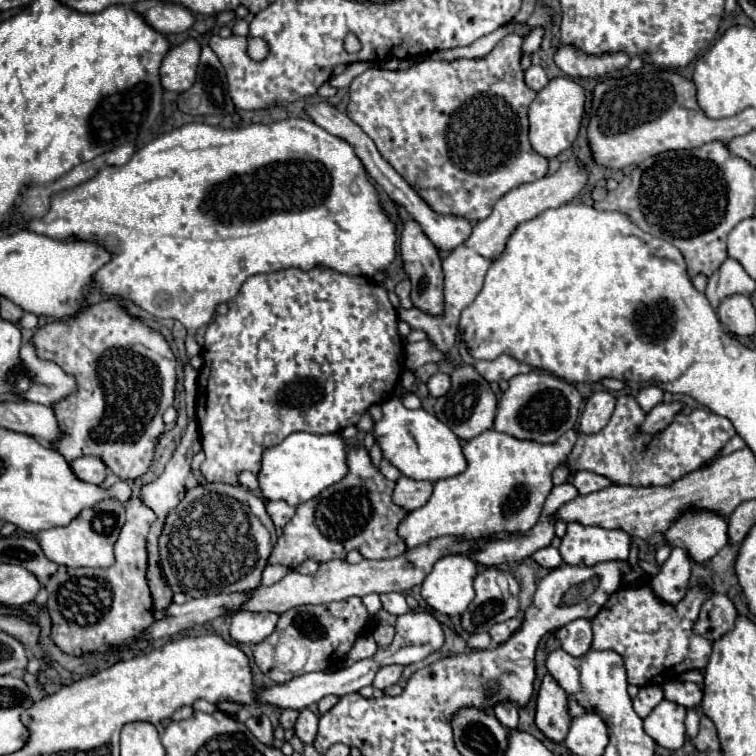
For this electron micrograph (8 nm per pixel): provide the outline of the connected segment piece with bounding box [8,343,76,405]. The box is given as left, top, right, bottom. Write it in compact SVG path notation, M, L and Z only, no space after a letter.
M30 343L22 345L20 365L8 375L8 381L16 383L22 377L20 375L22 369L24 369L24 375L30 377L30 387L28 387L28 391L22 393L22 397L26 401L34 401L40 405L52 405L76 389L74 377L66 375L56 363L38 359L38 355Z

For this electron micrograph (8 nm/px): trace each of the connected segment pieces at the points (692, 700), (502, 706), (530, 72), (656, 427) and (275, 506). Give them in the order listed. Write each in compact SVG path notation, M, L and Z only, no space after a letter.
M668 681L668 683L664 683L664 697L668 701L684 705L686 709L696 709L696 707L700 707L704 695L702 695L702 689L696 683Z
M504 701L504 703L496 703L494 705L494 713L498 717L498 721L508 727L508 729L514 729L518 727L518 709L514 703L510 701Z
M532 65L530 69L526 69L524 73L524 79L526 79L526 85L534 91L540 91L542 87L548 85L548 77L544 73L544 69L540 65Z
M660 403L660 405L656 405L656 407L646 415L646 421L640 425L638 431L644 433L644 435L652 435L652 433L662 431L680 409L682 409L680 403L670 403L670 405Z
M268 501L266 503L266 511L268 511L268 515L270 515L270 519L274 521L276 527L284 527L292 519L292 515L294 515L296 509L290 507L284 501Z

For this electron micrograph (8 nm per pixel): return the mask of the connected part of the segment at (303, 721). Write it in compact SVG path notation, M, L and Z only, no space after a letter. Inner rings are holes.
M300 709L296 725L294 725L294 731L300 737L300 741L312 743L316 737L316 729L318 729L318 717L310 709Z

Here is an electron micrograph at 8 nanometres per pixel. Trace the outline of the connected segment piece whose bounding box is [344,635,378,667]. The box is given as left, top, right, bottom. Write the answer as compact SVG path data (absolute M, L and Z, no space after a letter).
M362 635L362 637L356 641L356 645L350 649L348 657L344 659L344 667L352 667L354 663L358 663L358 661L362 661L362 659L374 657L376 649L378 649L378 647L376 647L376 643L374 643L374 637L372 637L372 635Z

